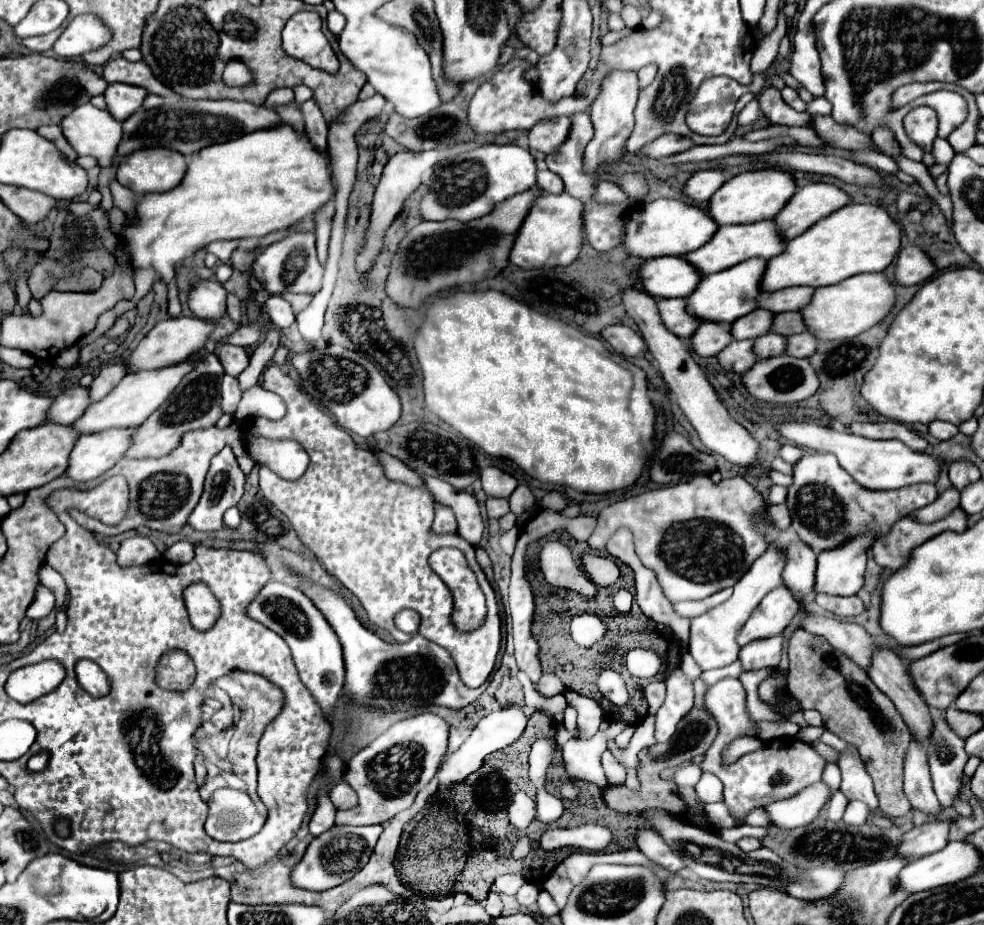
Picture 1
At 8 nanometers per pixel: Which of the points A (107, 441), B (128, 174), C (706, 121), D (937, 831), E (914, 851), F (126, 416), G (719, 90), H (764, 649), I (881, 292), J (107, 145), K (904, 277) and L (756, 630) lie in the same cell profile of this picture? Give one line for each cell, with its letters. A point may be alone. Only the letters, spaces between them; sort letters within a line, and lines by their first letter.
A
B
C G
D E
F
H
I
J
K
L

